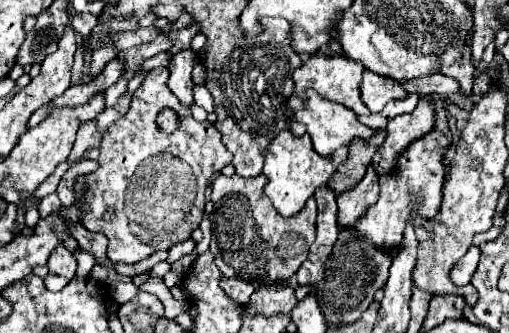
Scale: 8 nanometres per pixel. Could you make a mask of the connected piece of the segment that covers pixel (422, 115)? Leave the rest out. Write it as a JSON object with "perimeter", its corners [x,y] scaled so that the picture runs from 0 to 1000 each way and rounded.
{"perimeter":[[[825,297],[821,321],[802,345],[782,345],[762,369],[762,405],[747,447],[739,453],[731,495],[735,508],[754,526],[770,514],[782,465],[821,411],[837,405],[853,381],[853,321],[841,297]]]}

